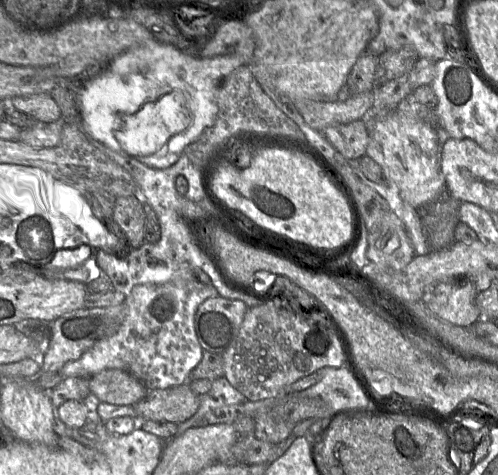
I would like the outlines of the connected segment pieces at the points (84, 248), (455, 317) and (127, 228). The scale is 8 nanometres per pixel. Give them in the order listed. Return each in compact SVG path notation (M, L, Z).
M55 236L53 239L54 253L48 263L39 269L39 272L60 271L77 268L84 265L85 261L92 256L94 249L86 244L78 244L78 240L70 237Z
M457 277L440 282L422 300L437 316L454 325L471 327L480 319L475 304L478 289L469 277Z
M134 195L114 198L111 218L124 233L130 248L137 249L145 243L145 213L142 203Z

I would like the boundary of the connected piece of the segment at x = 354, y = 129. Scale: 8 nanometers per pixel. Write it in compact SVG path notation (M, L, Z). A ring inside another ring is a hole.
M363 121L331 125L322 133L344 159L359 160L366 155L369 135Z

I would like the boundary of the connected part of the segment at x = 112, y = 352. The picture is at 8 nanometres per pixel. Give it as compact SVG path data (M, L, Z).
M166 282L161 284L140 284L132 288L129 295L126 296L123 305L123 319L119 324L118 328L111 334L98 340L89 350L87 350L83 355L81 355L76 360L71 360L66 362L62 368L58 371L54 371L51 374L61 374L63 378L73 377L73 378L85 378L88 379L91 376L107 369L121 369L129 372L134 377L139 379L148 391L156 389L166 389L174 386L178 386L189 381L190 372L198 365L201 360L203 349L201 348L194 327L194 317L199 305L204 302L209 297L218 296L218 292L213 285L205 286L195 286L195 287L182 287L172 282Z

